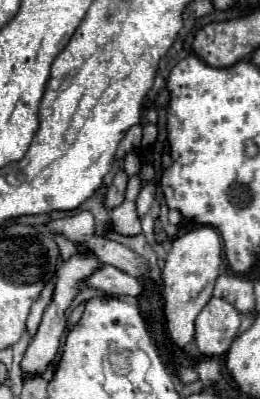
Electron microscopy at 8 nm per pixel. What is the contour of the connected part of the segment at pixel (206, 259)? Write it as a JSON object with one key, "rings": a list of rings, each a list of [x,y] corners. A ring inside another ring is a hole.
{"rings":[[[192,227],[182,235],[178,235],[172,243],[172,249],[166,257],[166,265],[162,269],[164,279],[162,297],[164,297],[166,329],[180,349],[184,349],[194,339],[194,319],[212,297],[214,281],[220,273],[220,263],[222,263],[222,243],[214,227]]]}

